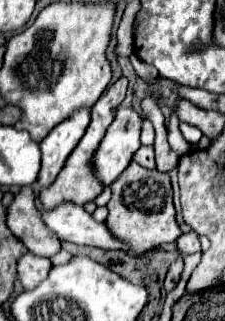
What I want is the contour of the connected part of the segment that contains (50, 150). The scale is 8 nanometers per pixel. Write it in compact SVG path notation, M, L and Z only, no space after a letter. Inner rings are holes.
M77 109L77 113L71 113L65 121L61 121L41 143L41 177L37 181L39 187L49 187L57 173L63 169L65 159L75 149L79 139L85 135L85 129L91 121L89 109Z

